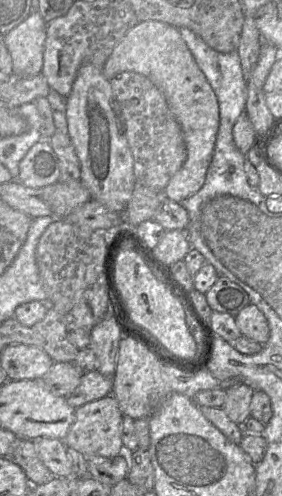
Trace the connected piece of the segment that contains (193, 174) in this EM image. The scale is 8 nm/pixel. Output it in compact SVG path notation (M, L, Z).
M142 21L131 28L114 47L102 68L107 80L125 71L149 78L164 95L171 114L181 127L186 159L164 192L170 200L182 203L197 193L205 182L219 128L217 98L179 29L160 21Z

